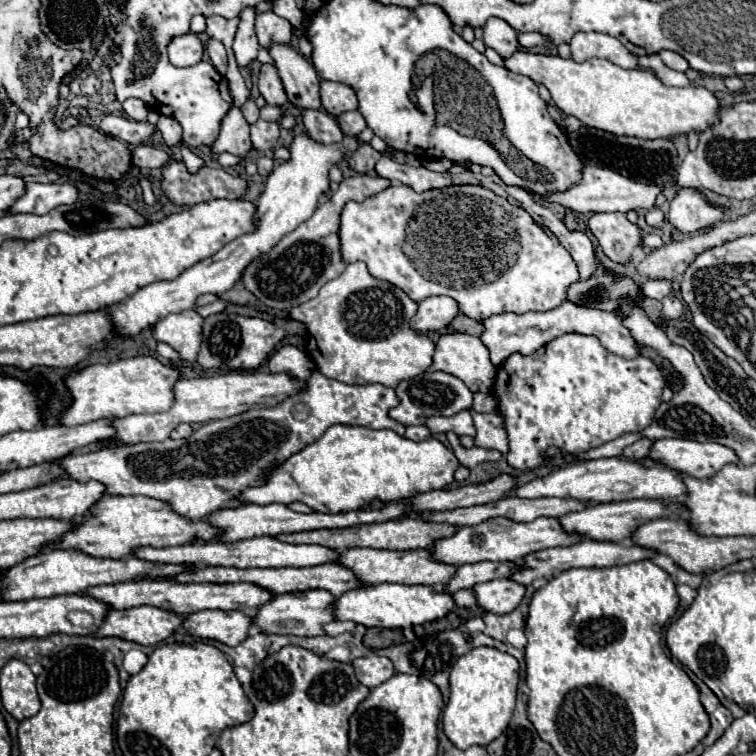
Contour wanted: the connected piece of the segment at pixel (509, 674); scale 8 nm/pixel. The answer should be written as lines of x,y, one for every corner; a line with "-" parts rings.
480,646
460,656
450,672
450,700
442,712
442,728
450,742
466,750
470,746
488,746
508,726
516,706
518,660
496,648

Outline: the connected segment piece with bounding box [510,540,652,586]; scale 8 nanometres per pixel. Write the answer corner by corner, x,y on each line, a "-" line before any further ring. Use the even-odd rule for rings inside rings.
582,540
572,546
538,550
538,552
524,556
520,564
512,564
512,566
516,566
516,570
510,574
510,580
518,582
522,586
530,586
536,578
550,578
556,572
562,572
568,568
606,568
606,566
616,566
616,564
630,564
630,562
644,560
650,556
652,556
650,550
638,548
634,544
632,546
628,546
628,544
594,544
594,540

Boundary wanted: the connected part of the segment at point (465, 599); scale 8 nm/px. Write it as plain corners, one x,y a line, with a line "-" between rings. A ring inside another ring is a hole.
458,590
452,598
454,598
456,606
464,606
464,608
470,608
472,604
476,604
472,590

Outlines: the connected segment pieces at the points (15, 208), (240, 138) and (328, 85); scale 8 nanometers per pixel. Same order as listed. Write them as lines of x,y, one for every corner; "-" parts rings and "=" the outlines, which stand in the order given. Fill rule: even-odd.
26,184
24,194
8,208
12,214
48,214
56,206
74,204
78,190
70,184
=
230,108
228,110
228,114
222,120
220,134
210,144
210,150
214,154
230,152
230,154
238,154
238,156
244,156
244,154
248,154
252,150
250,128
248,128
240,108
=
322,80
320,84
320,96
322,96
322,106
328,114
340,116
350,110
358,110
358,98
356,92
340,82
328,82

